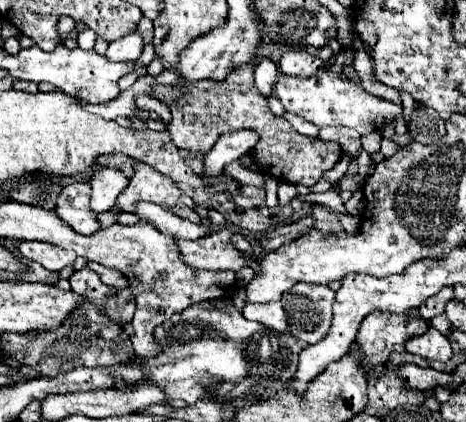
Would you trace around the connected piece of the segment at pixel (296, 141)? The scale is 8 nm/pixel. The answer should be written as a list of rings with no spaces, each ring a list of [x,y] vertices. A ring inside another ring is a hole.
[[[242,65],[234,69],[232,73],[226,75],[224,81],[156,85],[150,95],[168,105],[172,113],[170,133],[178,149],[208,153],[214,141],[226,131],[236,131],[236,129],[258,131],[260,141],[252,149],[252,157],[264,173],[268,173],[278,181],[312,187],[324,175],[324,171],[330,171],[338,163],[342,155],[338,143],[300,135],[284,117],[278,117],[270,111],[268,97],[258,93],[254,85],[254,65]]]

